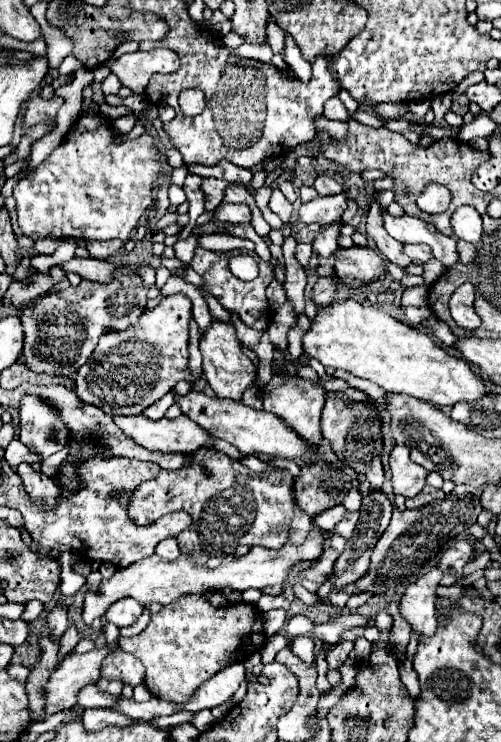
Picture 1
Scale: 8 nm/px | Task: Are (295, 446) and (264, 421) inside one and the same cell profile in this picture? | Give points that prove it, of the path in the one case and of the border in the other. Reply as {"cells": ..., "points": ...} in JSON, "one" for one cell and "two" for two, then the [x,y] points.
{"cells":"one","points":[[276,440]]}

